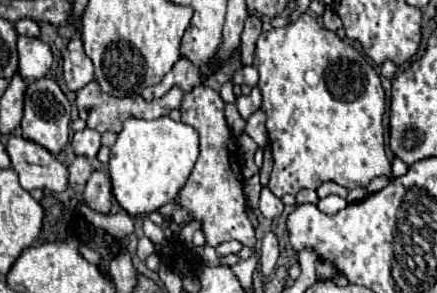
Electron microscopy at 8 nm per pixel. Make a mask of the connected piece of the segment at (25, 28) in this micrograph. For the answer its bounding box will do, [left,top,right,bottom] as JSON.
[16,20,40,38]

